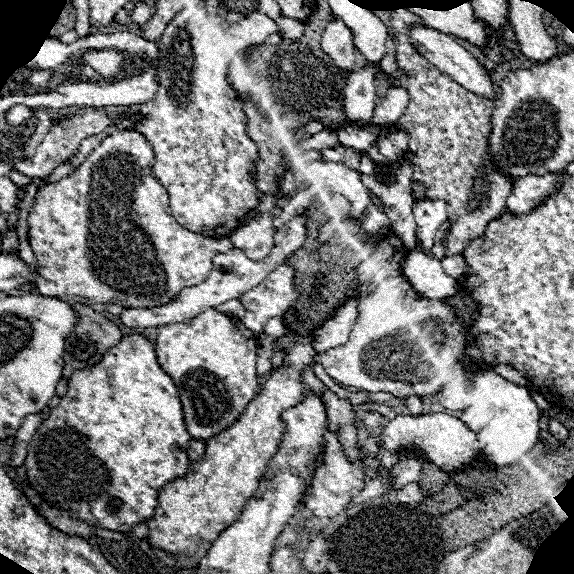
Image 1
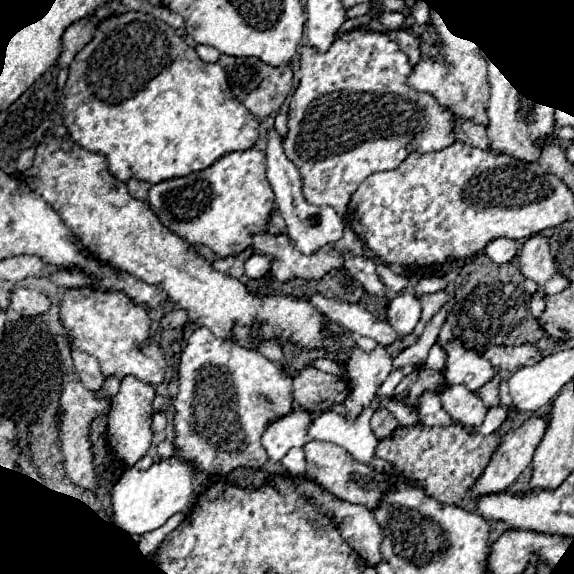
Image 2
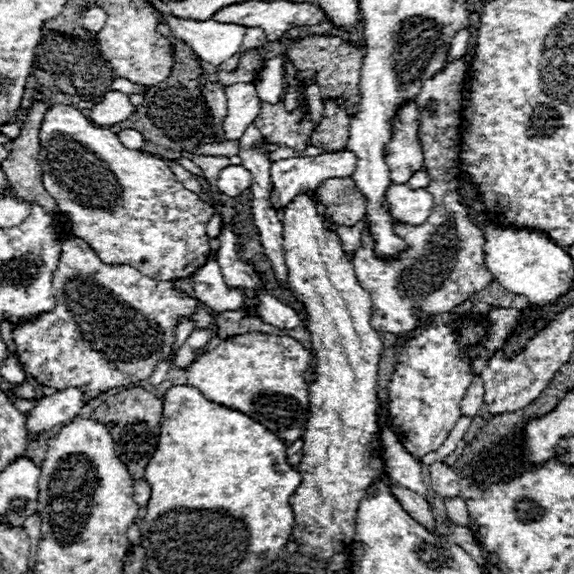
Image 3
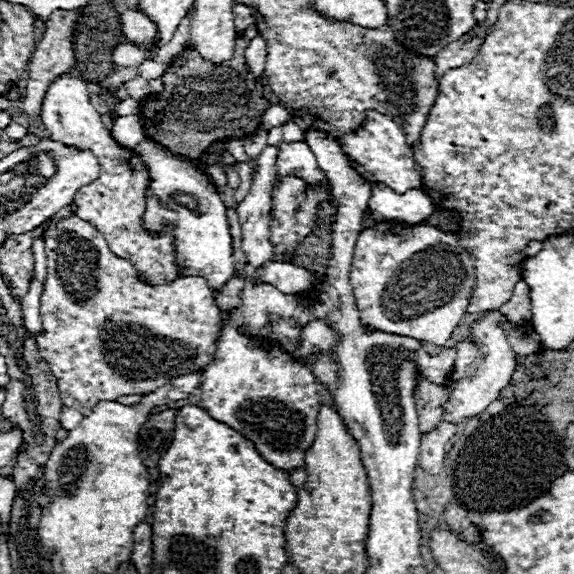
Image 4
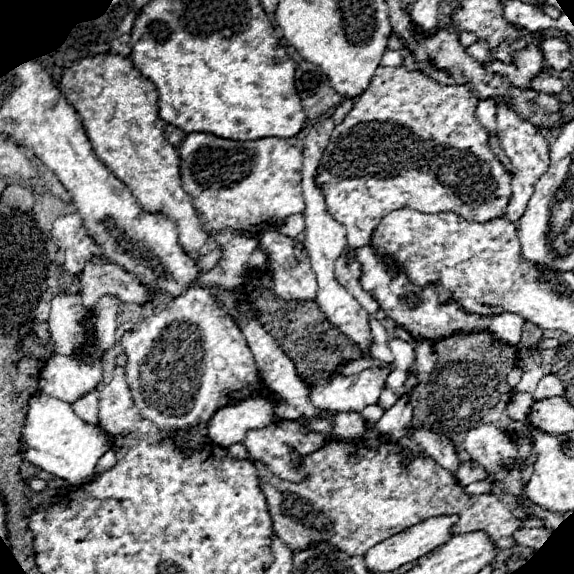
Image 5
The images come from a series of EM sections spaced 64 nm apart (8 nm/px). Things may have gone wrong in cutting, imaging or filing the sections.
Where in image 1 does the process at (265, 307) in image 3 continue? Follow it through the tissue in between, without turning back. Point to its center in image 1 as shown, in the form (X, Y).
(275, 328)

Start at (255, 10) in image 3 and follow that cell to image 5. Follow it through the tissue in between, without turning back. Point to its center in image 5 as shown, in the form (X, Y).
(409, 544)

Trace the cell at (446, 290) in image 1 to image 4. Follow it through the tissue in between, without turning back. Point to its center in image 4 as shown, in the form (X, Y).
(415, 206)

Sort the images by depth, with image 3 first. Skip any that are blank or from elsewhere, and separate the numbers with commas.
3, 2, 1, 5, 4

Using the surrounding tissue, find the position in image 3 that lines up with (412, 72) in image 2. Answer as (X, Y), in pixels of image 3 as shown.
(37, 303)

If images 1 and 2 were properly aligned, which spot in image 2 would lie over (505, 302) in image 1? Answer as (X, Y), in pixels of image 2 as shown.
(253, 512)

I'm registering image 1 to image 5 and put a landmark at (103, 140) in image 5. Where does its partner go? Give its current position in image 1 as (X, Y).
(227, 513)

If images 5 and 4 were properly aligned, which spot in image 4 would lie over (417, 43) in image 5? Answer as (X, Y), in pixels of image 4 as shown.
(40, 413)

